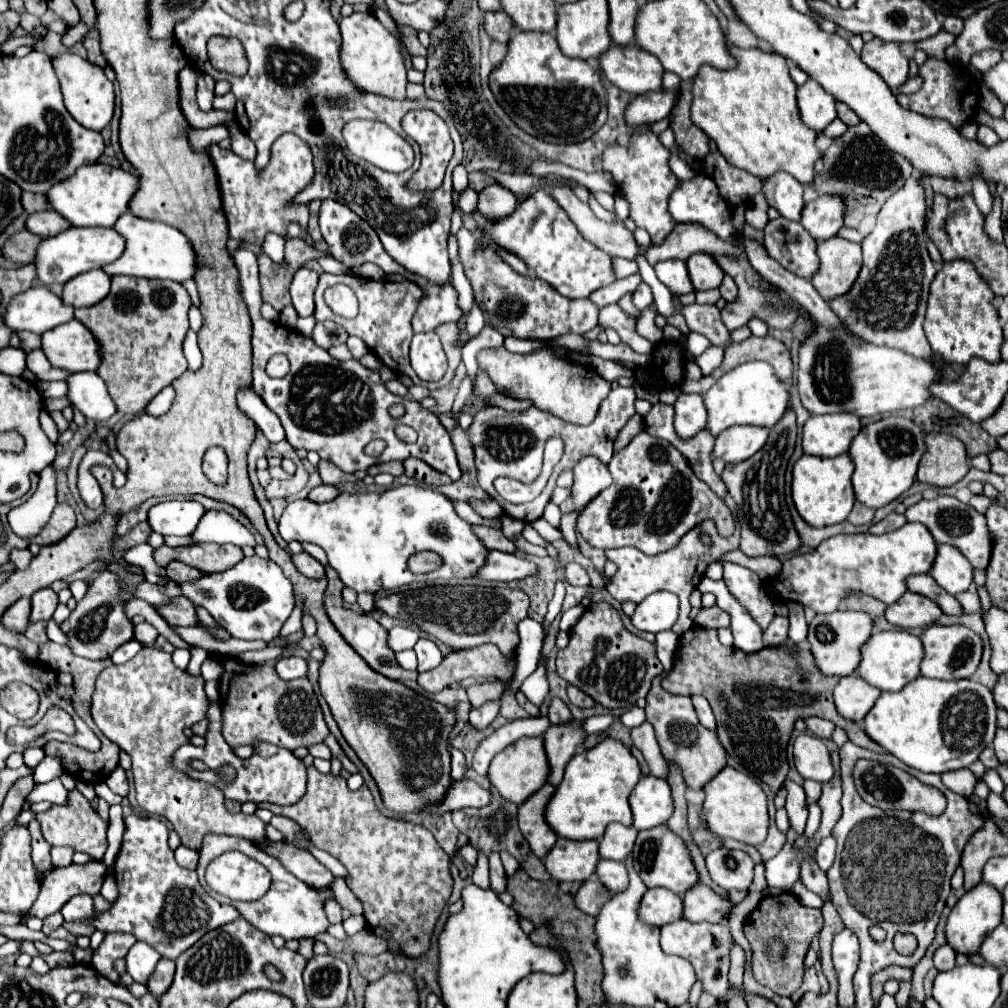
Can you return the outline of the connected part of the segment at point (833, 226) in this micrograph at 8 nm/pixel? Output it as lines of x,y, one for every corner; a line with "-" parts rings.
819,196
803,210
801,224
815,240
833,238
843,226
845,200
839,196

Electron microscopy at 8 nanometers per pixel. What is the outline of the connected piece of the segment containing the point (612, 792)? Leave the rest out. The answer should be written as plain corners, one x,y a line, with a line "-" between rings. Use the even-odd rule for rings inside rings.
605,738
595,748
579,752
571,758
565,768
565,778
557,786
557,792
547,804
545,818
549,826
561,838
569,840
599,840
611,822
621,822
629,826
631,808
629,794
641,778
641,768
637,758
619,740

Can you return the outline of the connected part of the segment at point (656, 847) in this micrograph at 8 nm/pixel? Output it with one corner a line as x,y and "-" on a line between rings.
667,824
649,828
649,830
641,830
637,834
637,842
633,848
633,866
647,888
661,886
679,896
683,896
695,882
699,882
699,874
693,866
693,860
687,852
685,842
673,830
669,830

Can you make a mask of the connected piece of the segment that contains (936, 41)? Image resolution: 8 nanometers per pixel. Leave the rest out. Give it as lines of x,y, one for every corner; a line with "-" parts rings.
941,30
935,38
929,38
929,40
923,40
917,44
917,48
925,50
927,56
935,56
935,58
945,58
945,48
955,42
955,36

